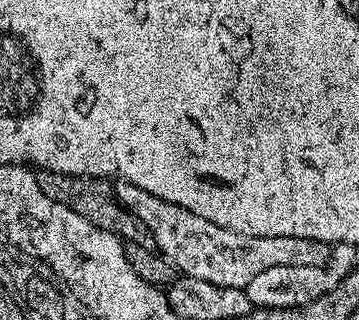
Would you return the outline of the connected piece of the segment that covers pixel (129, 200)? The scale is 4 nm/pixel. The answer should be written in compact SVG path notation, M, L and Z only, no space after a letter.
M121 181L113 184L118 200L133 211L134 216L152 233L155 248L173 263L182 275L191 275L200 281L212 281L212 285L221 287L246 288L248 281L256 277L256 273L264 273L264 269L273 269L275 265L316 265L326 267L331 248L320 241L312 241L308 237L252 237L244 233L232 233L232 229L224 229L220 225L212 225L212 221L204 221L204 217L196 217L188 209L176 205L172 201L160 201L160 197L152 197L152 193L144 193L144 189L136 189L136 185Z

